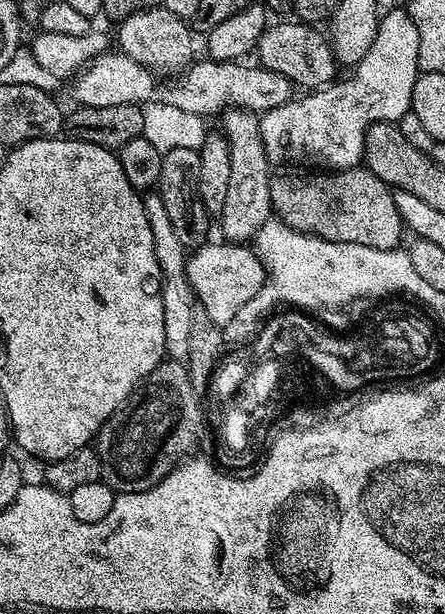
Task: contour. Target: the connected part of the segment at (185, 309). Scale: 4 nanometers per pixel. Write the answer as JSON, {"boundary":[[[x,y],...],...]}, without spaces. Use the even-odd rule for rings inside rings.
{"boundary":[[[147,192],[144,197],[144,211],[148,215],[148,227],[152,227],[152,247],[156,251],[156,263],[160,263],[162,272],[162,302],[164,303],[164,343],[166,357],[172,361],[183,363],[188,359],[188,342],[191,335],[192,311],[196,298],[190,280],[186,274],[188,249],[180,243],[176,230],[172,227],[172,219],[168,219],[168,211],[164,211],[164,203],[157,192]]]}

